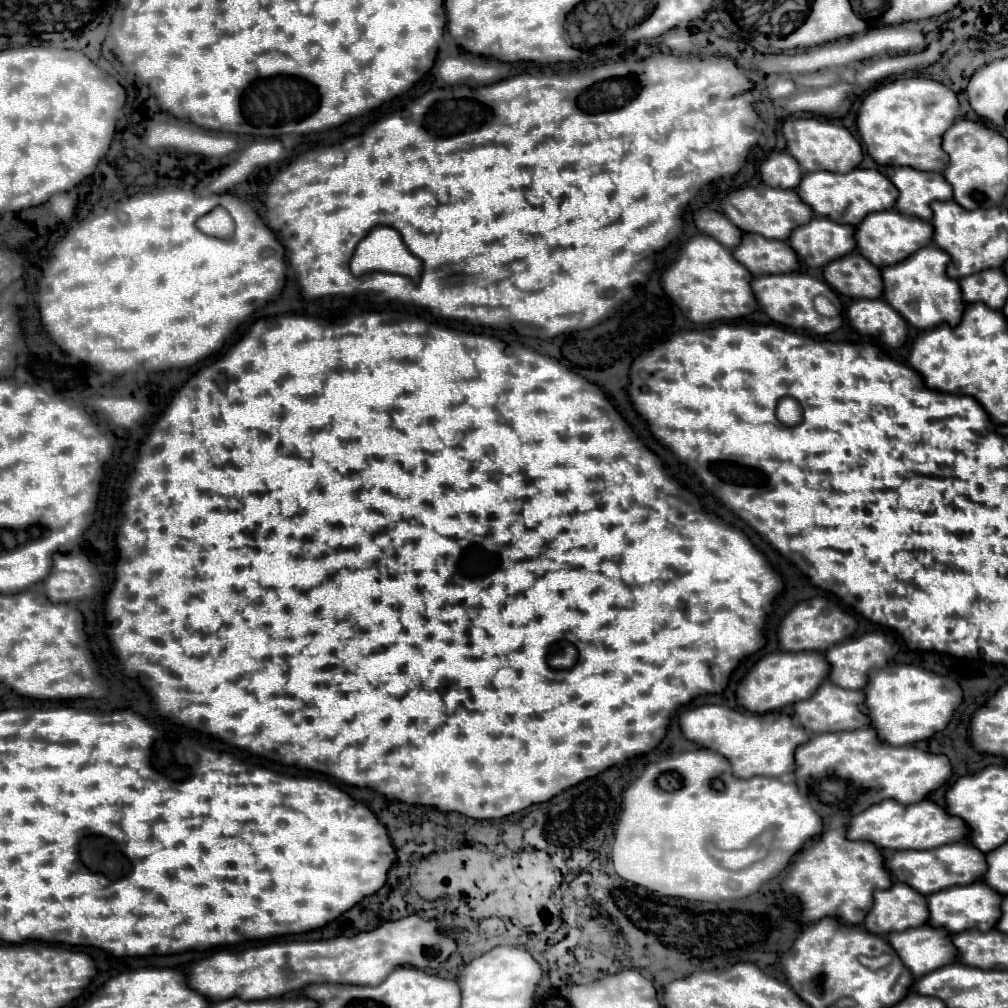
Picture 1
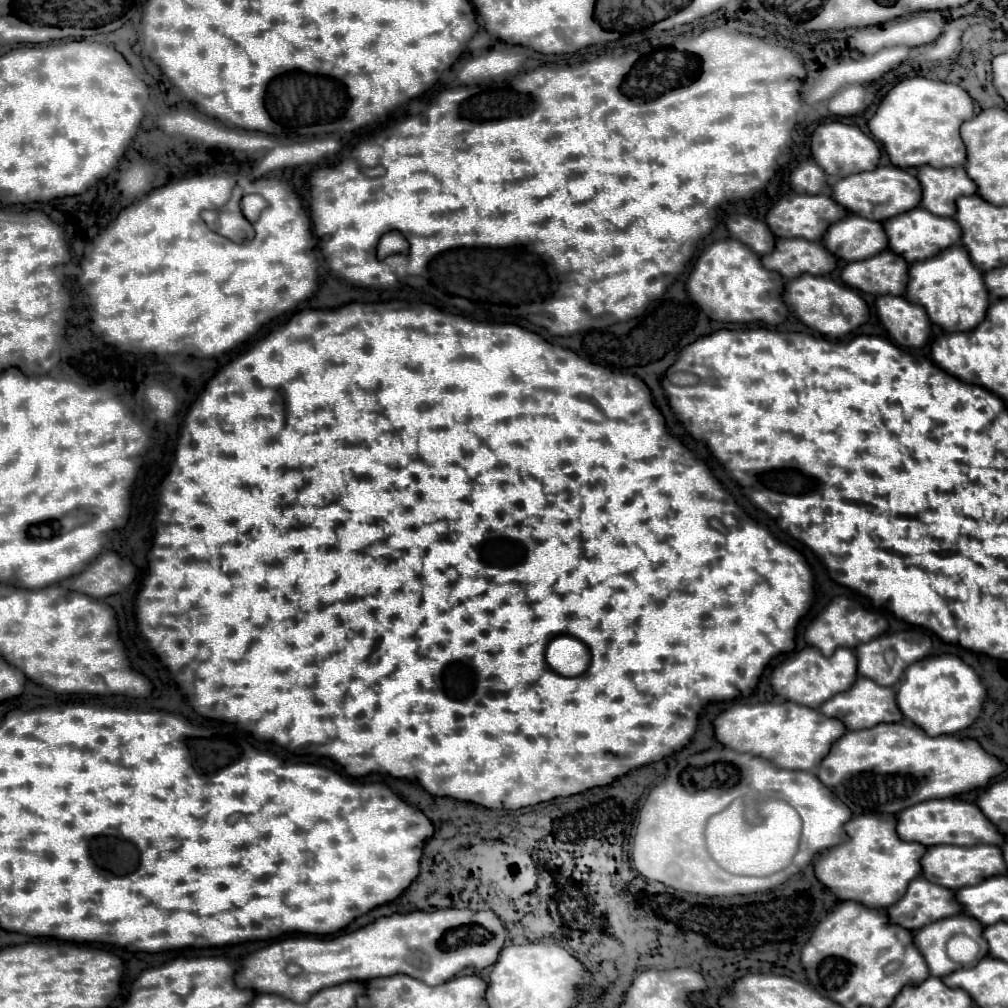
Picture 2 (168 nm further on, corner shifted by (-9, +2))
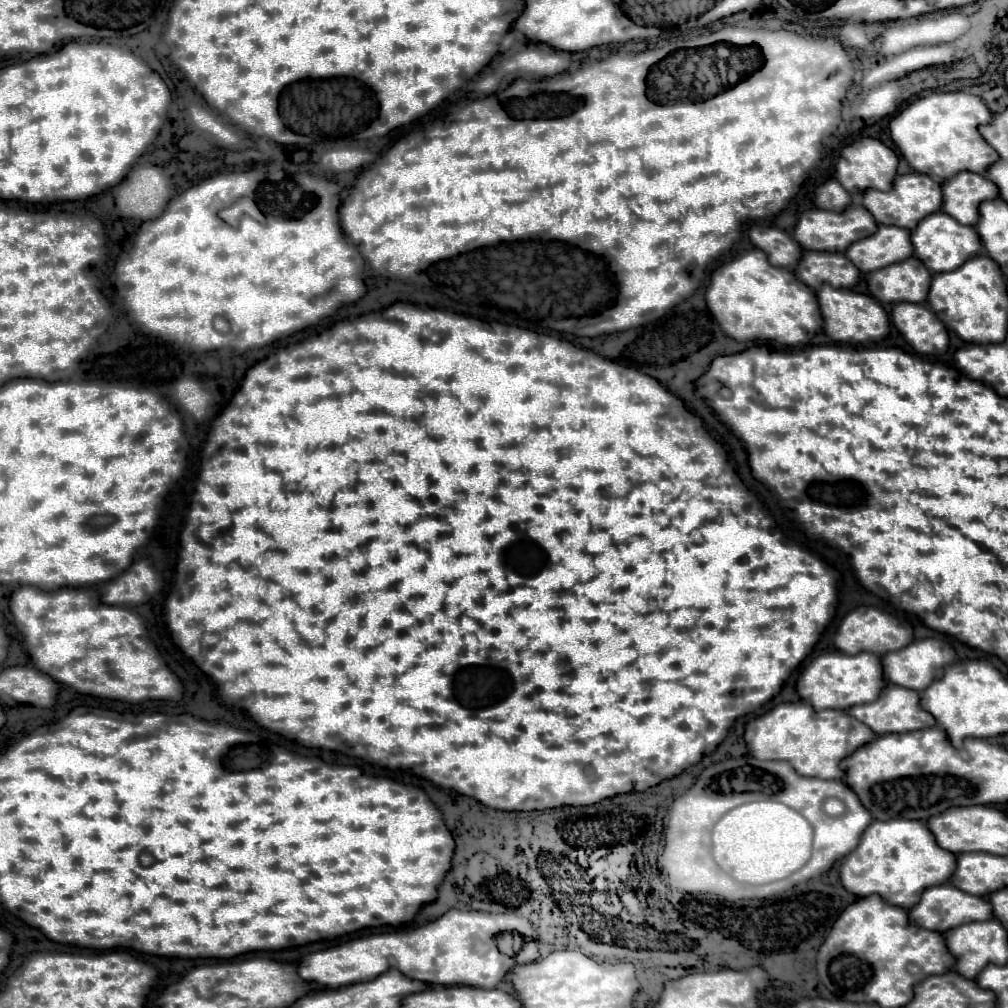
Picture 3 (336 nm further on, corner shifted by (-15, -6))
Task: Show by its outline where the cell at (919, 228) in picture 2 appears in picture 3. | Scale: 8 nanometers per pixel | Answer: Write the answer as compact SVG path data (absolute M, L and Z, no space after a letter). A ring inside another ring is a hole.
M937 211L937 213L925 217L917 225L917 229L911 233L911 241L915 247L915 257L921 259L927 265L927 269L933 273L955 271L967 259L975 257L983 249L983 243L979 243L979 235L975 235L975 227L961 225L957 219L951 219L951 215L947 215L943 211Z

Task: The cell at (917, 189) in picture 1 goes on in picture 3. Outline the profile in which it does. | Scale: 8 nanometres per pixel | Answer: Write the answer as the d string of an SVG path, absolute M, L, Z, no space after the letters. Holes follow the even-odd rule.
M961 171L943 183L943 211L963 225L979 221L979 203L999 197L993 181L979 173Z

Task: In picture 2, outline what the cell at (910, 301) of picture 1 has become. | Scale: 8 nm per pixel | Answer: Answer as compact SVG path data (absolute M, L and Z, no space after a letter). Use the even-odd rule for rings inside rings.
M961 245L947 247L935 257L911 263L905 299L925 307L931 323L943 327L945 331L969 331L977 327L989 307L989 293L985 289L983 275L973 267L965 247Z

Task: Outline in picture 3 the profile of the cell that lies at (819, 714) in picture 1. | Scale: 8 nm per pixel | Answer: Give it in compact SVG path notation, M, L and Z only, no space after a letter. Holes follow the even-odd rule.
M889 685L873 703L855 705L849 709L853 717L869 725L873 733L887 735L895 731L915 731L919 727L933 727L935 717L919 707L921 695L899 685Z

